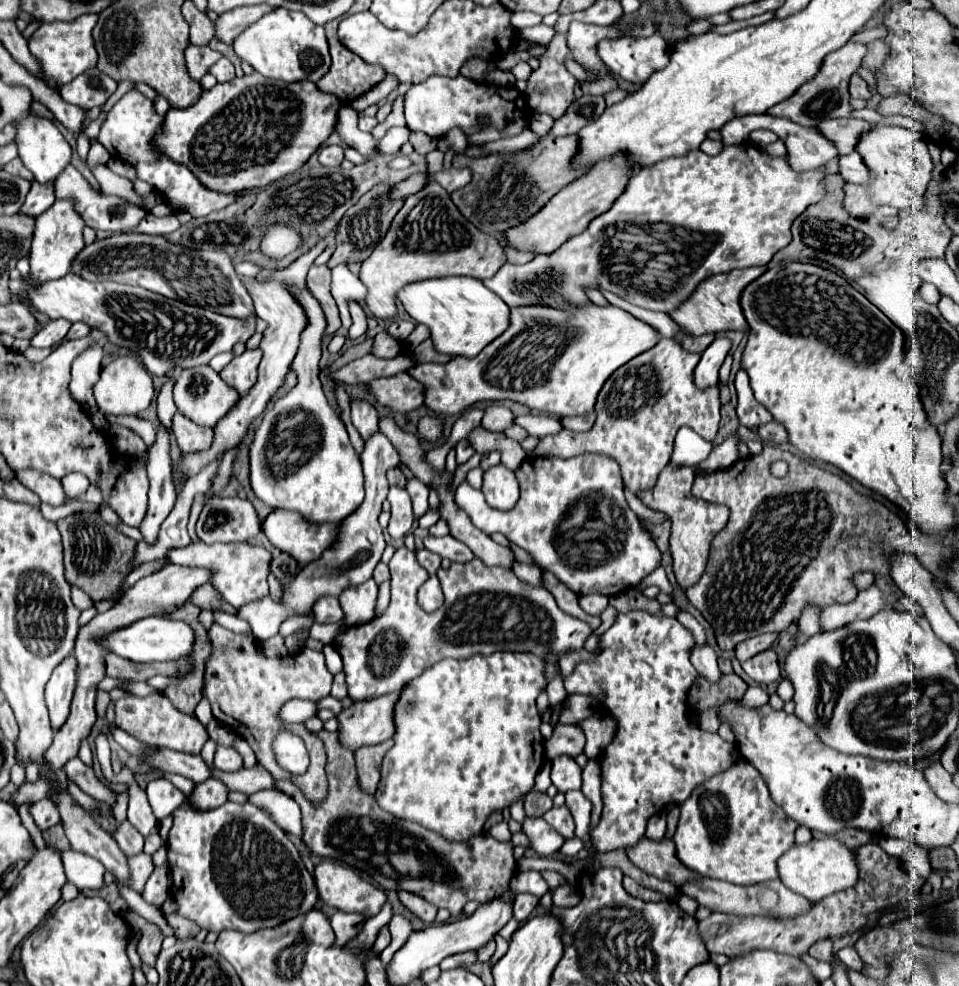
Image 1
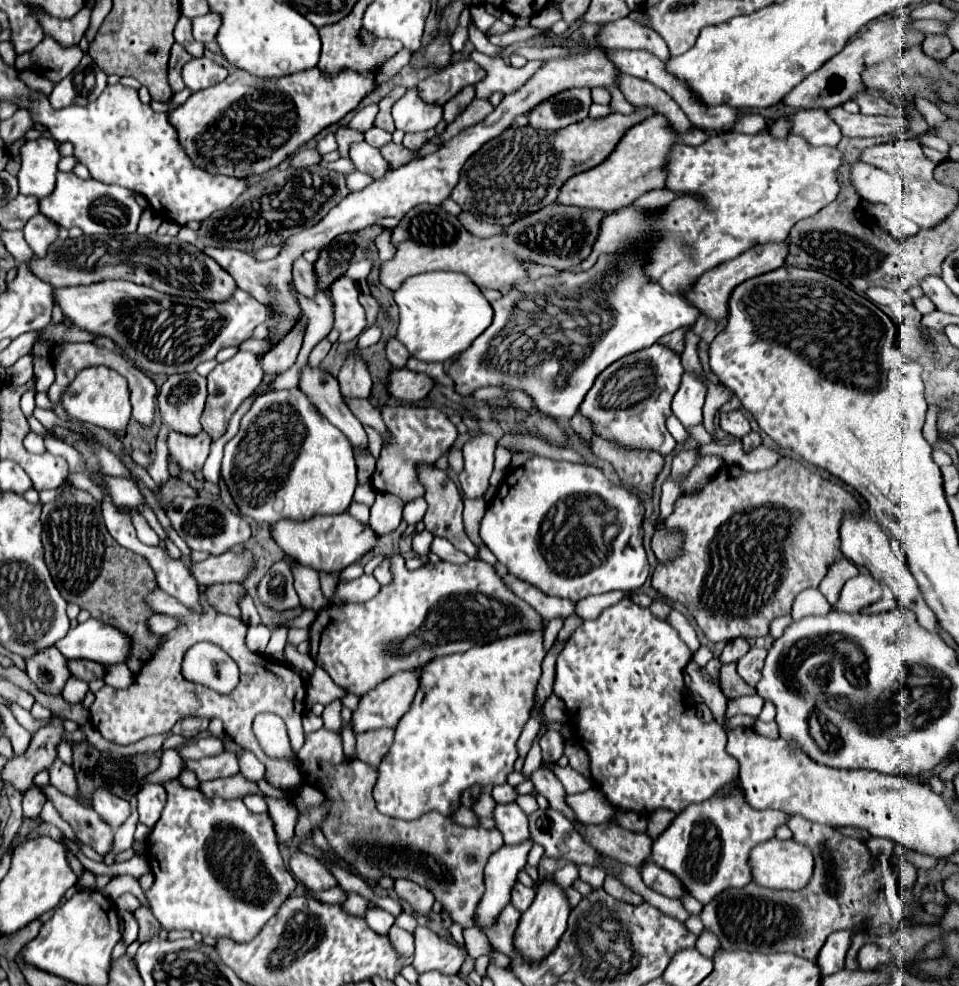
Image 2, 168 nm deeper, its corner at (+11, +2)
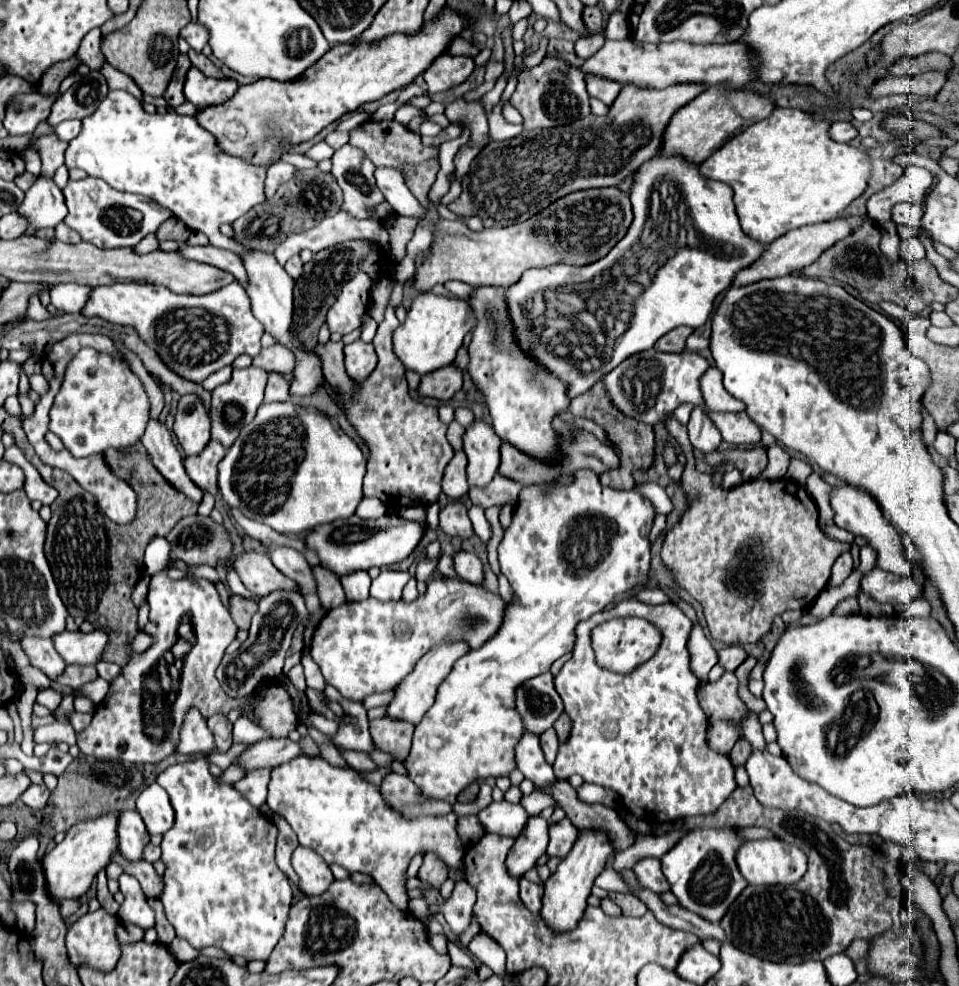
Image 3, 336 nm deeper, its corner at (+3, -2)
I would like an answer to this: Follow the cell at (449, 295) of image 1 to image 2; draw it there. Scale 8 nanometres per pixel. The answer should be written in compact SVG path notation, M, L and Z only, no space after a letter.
M426 272L412 276L394 292L394 302L402 314L396 338L406 346L410 356L422 362L446 362L454 354L464 352L492 322L488 300L468 276L456 272Z

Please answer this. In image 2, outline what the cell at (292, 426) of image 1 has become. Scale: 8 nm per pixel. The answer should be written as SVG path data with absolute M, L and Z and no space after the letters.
M296 388L270 392L256 398L252 408L244 414L238 434L224 446L220 474L240 514L266 524L274 524L282 518L308 520L316 514L346 512L356 490L356 464L352 444L348 444L348 438L336 430L336 426L324 420L318 408Z

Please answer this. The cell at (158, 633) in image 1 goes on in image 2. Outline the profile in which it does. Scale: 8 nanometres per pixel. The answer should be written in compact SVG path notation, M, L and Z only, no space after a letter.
M88 618L76 628L70 628L68 634L56 642L56 648L68 660L82 658L100 664L118 664L128 658L130 640L110 624Z

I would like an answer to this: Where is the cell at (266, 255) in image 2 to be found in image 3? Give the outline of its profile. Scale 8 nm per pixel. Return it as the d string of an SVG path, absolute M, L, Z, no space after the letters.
M340 210L336 216L322 220L318 226L286 238L276 248L274 256L284 266L292 256L300 254L306 248L312 252L320 252L332 246L334 242L342 242L342 240L376 240L380 246L386 246L388 232L378 222L358 220L358 218L352 218L350 212Z

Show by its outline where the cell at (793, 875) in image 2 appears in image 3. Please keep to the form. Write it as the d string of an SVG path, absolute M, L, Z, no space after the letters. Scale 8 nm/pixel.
M766 838L766 840L748 840L742 844L742 848L736 854L736 864L742 872L742 876L752 886L776 886L776 884L796 884L806 874L808 858L804 856L804 850L796 848L794 844L788 844L784 840Z

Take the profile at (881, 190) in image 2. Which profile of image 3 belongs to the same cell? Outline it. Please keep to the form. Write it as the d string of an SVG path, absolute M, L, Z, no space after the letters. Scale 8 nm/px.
M900 202L892 208L892 220L896 224L906 224L910 228L920 228L920 218L922 218L922 204Z

